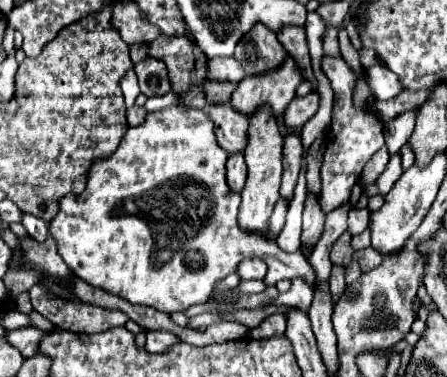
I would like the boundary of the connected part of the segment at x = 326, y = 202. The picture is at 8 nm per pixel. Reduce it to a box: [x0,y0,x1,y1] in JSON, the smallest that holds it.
[320,55,384,213]

